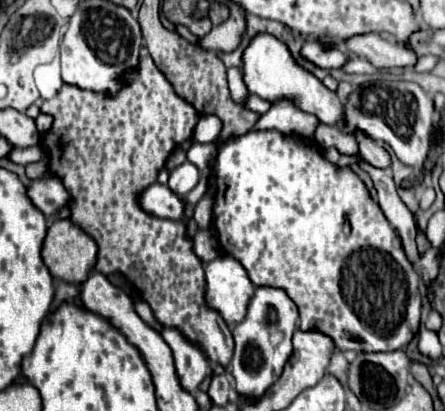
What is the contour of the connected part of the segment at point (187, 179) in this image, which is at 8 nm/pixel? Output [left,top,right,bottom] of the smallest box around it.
[169,161,199,195]

